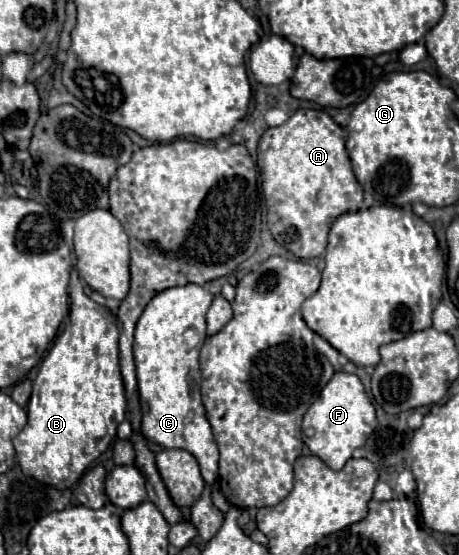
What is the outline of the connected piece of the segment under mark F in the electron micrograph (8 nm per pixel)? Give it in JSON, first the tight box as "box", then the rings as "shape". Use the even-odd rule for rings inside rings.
{"box":[303,371,375,469],"shape":[[[337,371],[303,417],[303,441],[311,449],[311,453],[325,461],[331,469],[341,469],[347,459],[351,459],[353,451],[365,445],[375,427],[375,407],[371,405],[359,377],[353,373]]]}

